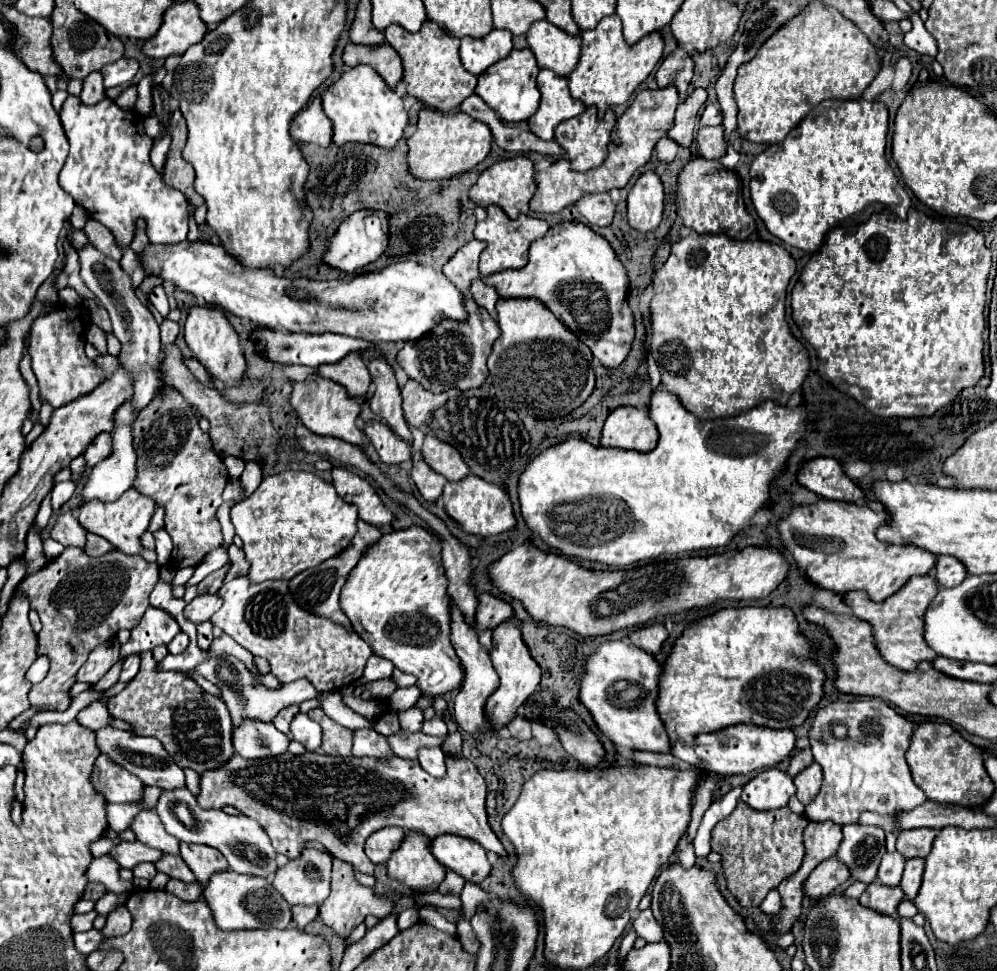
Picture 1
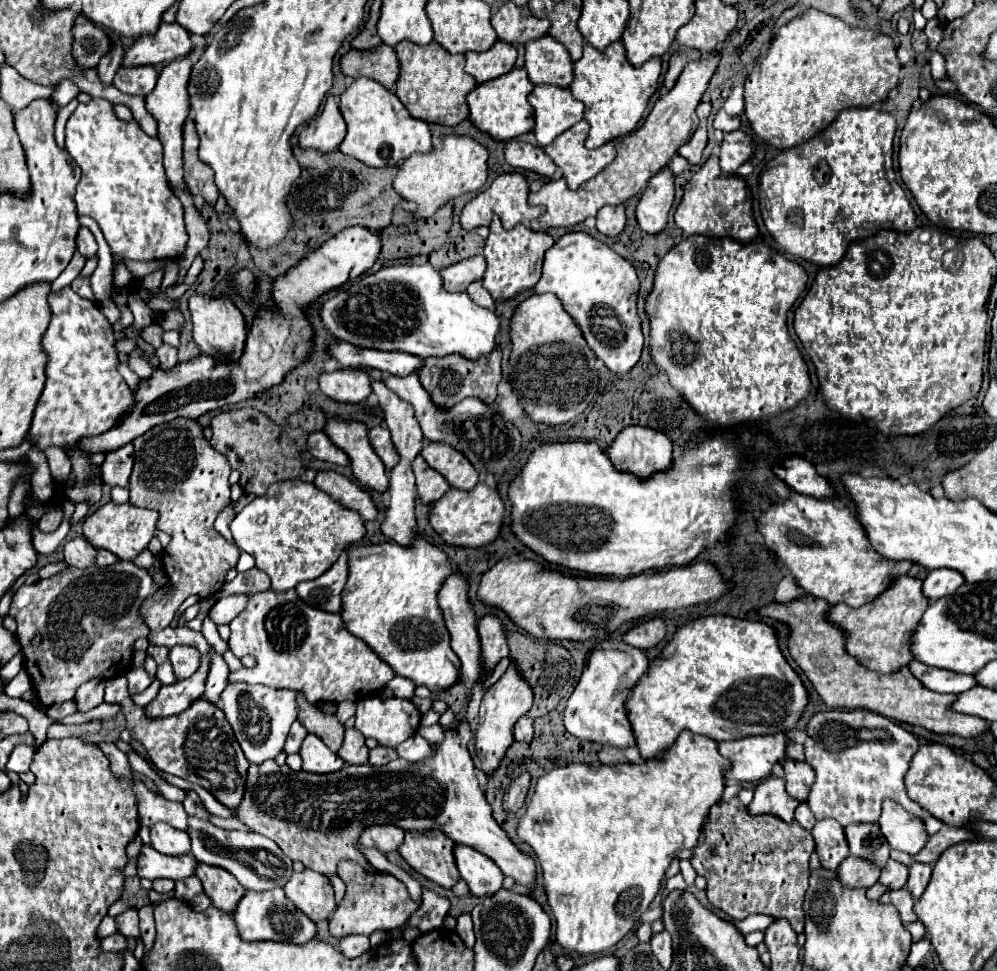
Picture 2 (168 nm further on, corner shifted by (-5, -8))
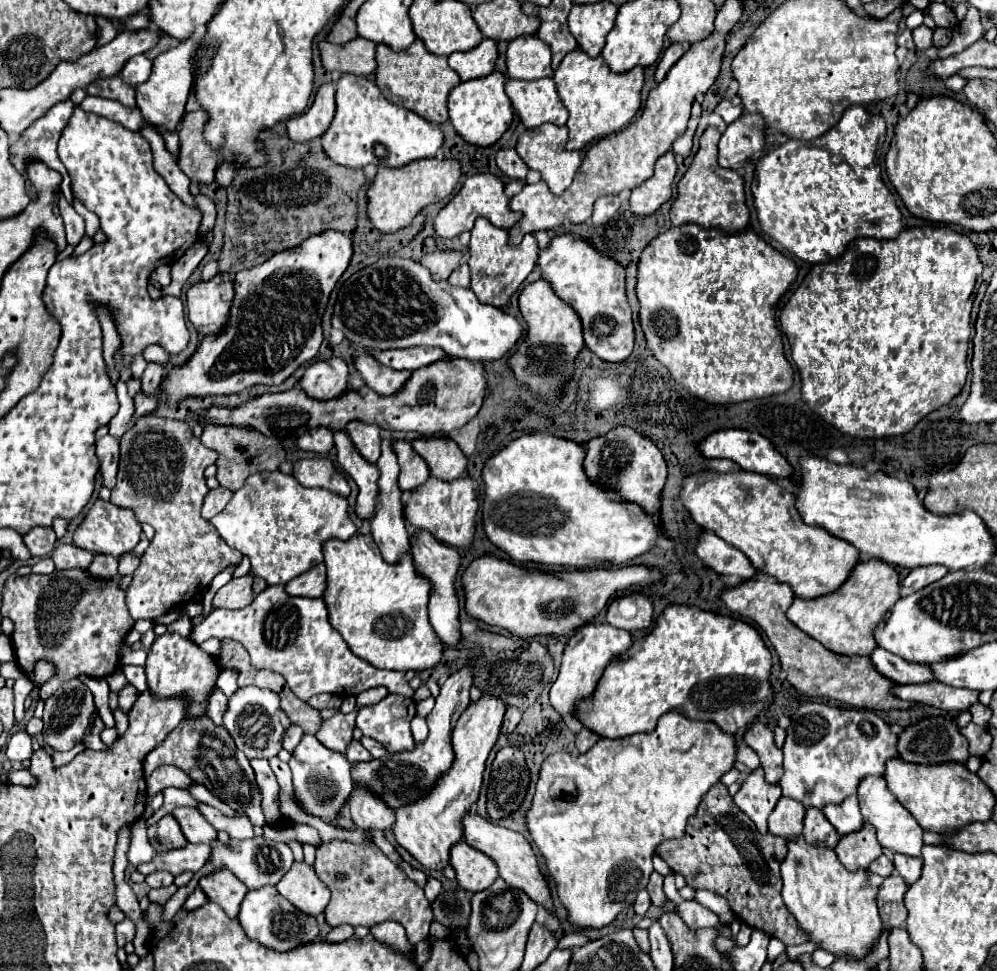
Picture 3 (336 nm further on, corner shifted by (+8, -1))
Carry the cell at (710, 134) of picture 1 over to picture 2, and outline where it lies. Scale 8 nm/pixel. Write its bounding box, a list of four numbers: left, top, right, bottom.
[719,130,755,174]

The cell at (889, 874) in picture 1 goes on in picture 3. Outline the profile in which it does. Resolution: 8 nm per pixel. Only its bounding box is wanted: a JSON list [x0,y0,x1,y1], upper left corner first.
[868,855,894,877]

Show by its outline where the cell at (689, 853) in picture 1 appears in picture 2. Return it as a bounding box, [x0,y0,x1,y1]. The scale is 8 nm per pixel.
[663,874,687,898]

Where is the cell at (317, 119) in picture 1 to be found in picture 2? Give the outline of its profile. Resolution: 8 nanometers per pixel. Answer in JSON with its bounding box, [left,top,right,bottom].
[299,96,345,152]

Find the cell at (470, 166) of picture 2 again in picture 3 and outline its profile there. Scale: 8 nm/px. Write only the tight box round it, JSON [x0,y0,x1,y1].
[366,159,460,233]

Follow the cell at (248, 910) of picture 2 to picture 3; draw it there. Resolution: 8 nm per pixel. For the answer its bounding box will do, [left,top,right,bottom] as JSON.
[238,885,318,951]

